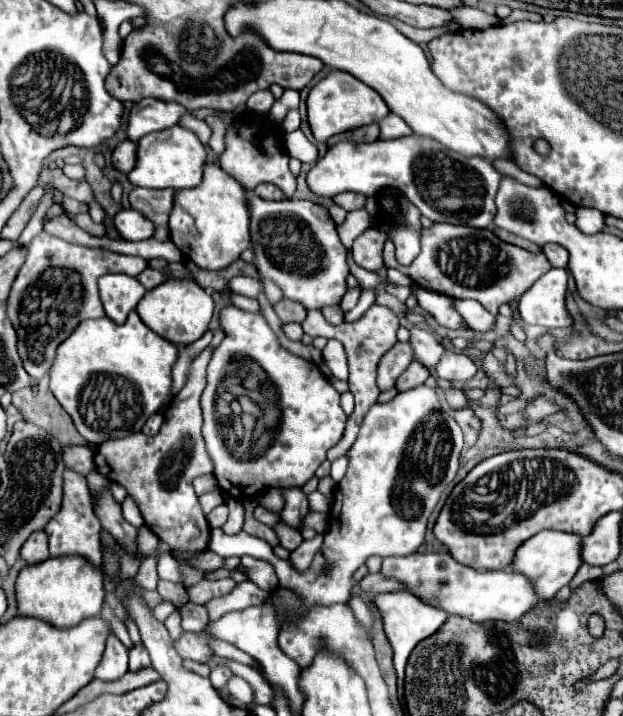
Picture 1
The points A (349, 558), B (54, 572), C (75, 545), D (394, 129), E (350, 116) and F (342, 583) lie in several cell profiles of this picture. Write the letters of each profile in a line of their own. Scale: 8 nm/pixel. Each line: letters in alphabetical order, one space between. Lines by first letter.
A F
B
C
D
E

